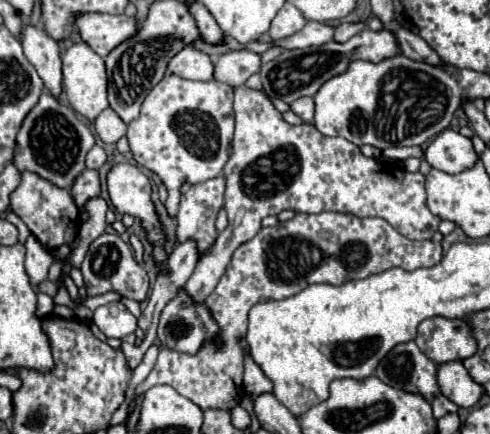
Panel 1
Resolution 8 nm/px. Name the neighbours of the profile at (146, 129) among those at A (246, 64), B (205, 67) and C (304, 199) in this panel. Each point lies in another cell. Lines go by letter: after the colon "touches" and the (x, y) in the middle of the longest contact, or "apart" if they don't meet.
A: touches (224, 82)
B: touches (189, 78)
C: touches (233, 133)

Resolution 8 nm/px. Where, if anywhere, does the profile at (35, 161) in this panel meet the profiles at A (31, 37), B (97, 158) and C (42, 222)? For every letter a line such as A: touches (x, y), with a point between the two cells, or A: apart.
A: touches (52, 95)
B: touches (86, 154)
C: touches (45, 179)

